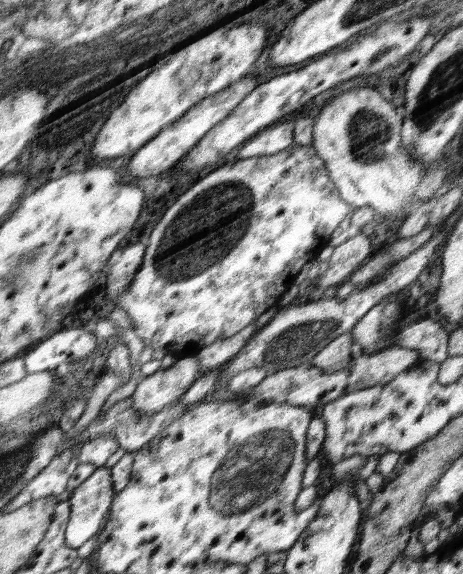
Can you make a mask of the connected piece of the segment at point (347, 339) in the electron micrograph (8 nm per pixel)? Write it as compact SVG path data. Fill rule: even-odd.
M350 331L344 334L339 335L335 339L331 340L331 343L328 343L323 349L319 350L319 353L316 357L313 357L311 361L307 364L317 368L322 373L333 374L337 371L343 370L345 367L349 366L351 362L351 345L354 343L353 335L350 334Z

